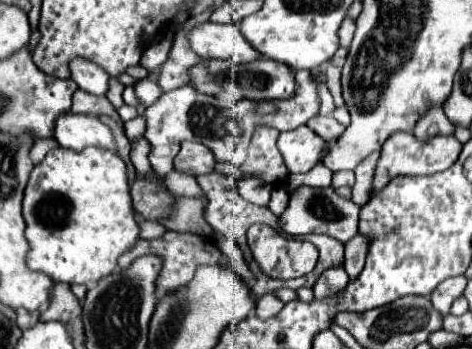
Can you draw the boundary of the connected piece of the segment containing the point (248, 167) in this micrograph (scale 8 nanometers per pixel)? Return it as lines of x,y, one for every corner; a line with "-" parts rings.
259,125
255,129
253,141
249,145
247,159
241,167
235,167
231,163
217,163
217,171
235,177
237,181
243,177
259,177
265,183
279,183
283,181
289,171
283,163
283,157
277,149
277,137
279,131
273,127

